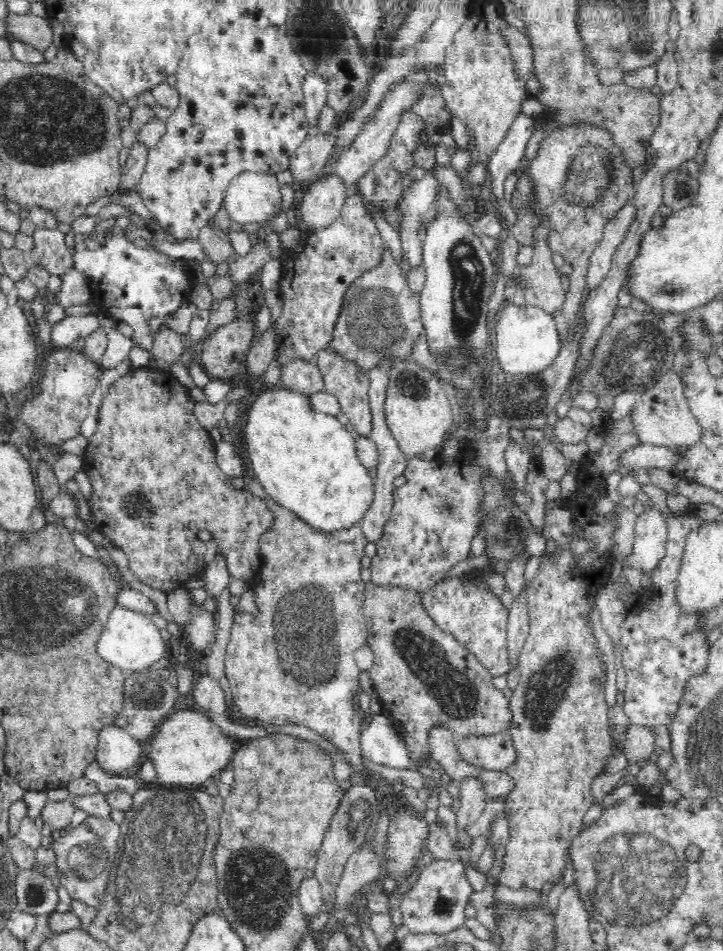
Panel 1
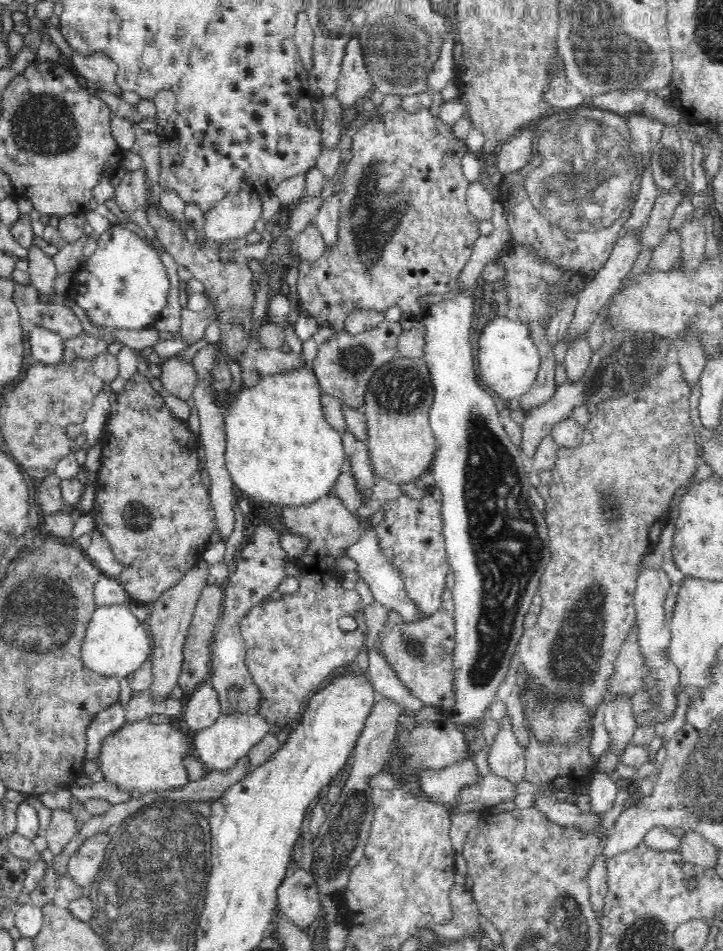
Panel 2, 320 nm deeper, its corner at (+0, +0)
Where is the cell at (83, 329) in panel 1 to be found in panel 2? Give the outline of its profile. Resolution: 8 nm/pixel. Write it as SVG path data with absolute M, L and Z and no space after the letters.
M36 327L29 332L31 354L42 364L56 365L62 362L65 338L52 330Z

